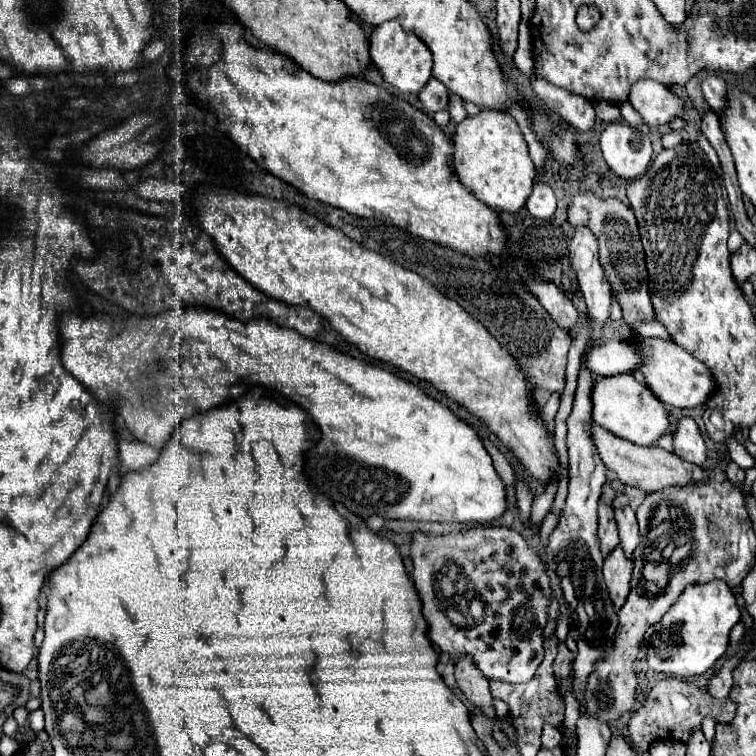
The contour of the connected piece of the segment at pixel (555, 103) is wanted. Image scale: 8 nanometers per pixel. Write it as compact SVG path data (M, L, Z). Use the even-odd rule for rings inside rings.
M531 76L533 90L537 96L545 102L547 108L551 108L561 120L569 122L575 130L589 130L595 124L595 110L593 102L587 98L581 98L579 94L569 94L569 90L561 90L553 84L549 84L543 78Z

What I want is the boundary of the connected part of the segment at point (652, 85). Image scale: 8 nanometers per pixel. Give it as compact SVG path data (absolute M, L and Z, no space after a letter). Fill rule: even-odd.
M639 80L629 92L629 102L649 126L663 126L687 114L685 98L653 80Z

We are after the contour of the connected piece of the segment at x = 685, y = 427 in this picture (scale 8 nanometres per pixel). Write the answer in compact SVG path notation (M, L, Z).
M693 418L679 420L673 434L673 444L675 444L675 454L685 462L699 466L707 462L707 446Z

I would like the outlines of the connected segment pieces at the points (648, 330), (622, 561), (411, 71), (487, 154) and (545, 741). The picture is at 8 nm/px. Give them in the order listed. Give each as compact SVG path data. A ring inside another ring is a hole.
M647 322L647 324L633 324L631 330L639 336L645 336L645 338L661 338L661 340L671 340L669 338L669 332L661 326L661 322Z
M615 548L605 558L603 576L605 576L605 584L607 584L607 590L609 590L609 596L613 600L615 610L621 610L621 606L625 604L625 598L629 596L631 570L633 570L633 562L625 558L621 548Z
M383 22L371 34L369 44L373 64L377 64L383 78L397 90L405 94L417 94L425 86L425 82L429 82L433 68L431 50L423 42L419 42L419 38L413 32L405 32L397 22Z
M481 110L477 116L467 116L455 130L455 172L463 186L467 186L475 198L485 202L497 212L519 212L535 184L535 166L529 158L527 142L517 122L509 114L495 110Z
M545 726L543 736L541 736L541 746L553 748L553 746L559 746L559 744L561 744L561 730L553 728L553 726Z

